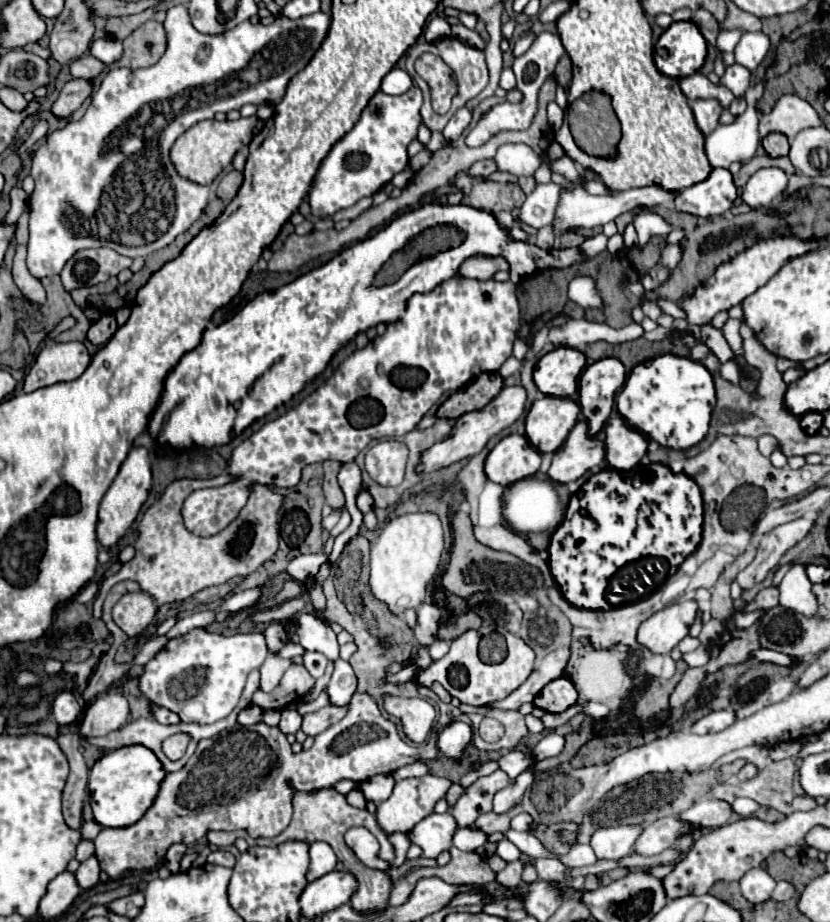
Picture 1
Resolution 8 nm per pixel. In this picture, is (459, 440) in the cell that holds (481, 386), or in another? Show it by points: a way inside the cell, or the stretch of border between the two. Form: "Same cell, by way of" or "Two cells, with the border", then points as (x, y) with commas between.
Two cells, with the border (453, 422), (458, 420), (464, 413), (478, 411), (478, 409), (486, 407), (500, 393), (502, 387), (507, 384)

